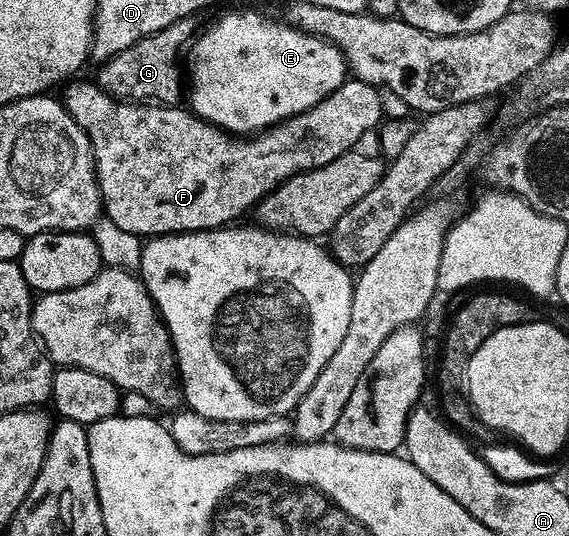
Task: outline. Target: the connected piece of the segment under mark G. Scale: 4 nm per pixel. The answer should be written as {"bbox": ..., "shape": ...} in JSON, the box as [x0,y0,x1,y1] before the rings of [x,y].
{"bbox":[94,17,197,106],"shape":[[[195,17],[183,18],[130,44],[130,48],[118,52],[101,65],[104,67],[94,75],[96,85],[111,98],[138,103],[147,100],[149,103],[162,106],[180,106],[186,94],[186,82],[182,77],[182,55],[197,33],[196,21]]]}

